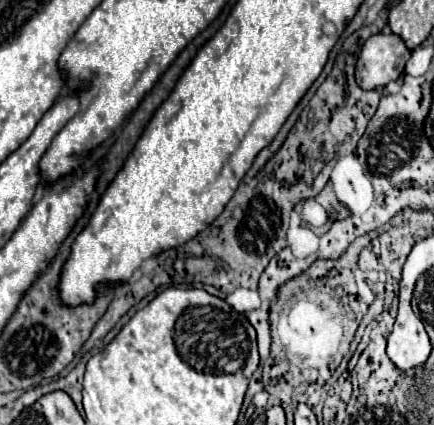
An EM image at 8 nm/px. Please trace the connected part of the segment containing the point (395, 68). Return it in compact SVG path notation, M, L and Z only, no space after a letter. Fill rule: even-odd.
M396 34L370 36L356 62L356 82L364 90L384 88L388 82L400 78L408 58L410 50Z

